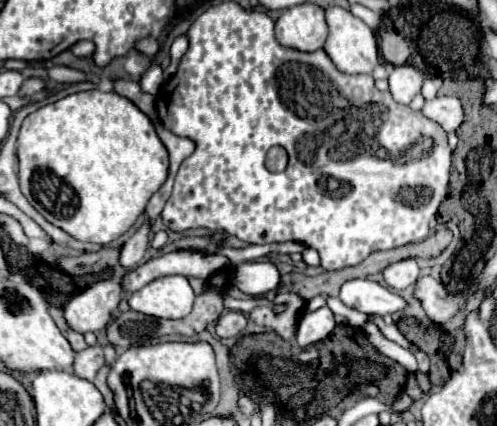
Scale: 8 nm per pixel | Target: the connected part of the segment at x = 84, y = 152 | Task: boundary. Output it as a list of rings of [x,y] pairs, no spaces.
[[[81,91],[75,95],[69,95],[57,103],[45,105],[39,111],[31,113],[19,131],[19,139],[17,139],[17,149],[19,149],[19,183],[21,183],[21,191],[27,197],[27,201],[55,227],[61,227],[65,233],[69,233],[73,239],[83,241],[83,243],[97,243],[97,245],[107,245],[113,239],[121,237],[125,231],[129,231],[133,227],[133,223],[137,221],[139,215],[143,215],[147,201],[151,199],[151,195],[165,183],[167,175],[169,175],[169,157],[167,157],[167,149],[165,145],[159,141],[149,117],[129,99],[117,95],[115,91]]]

